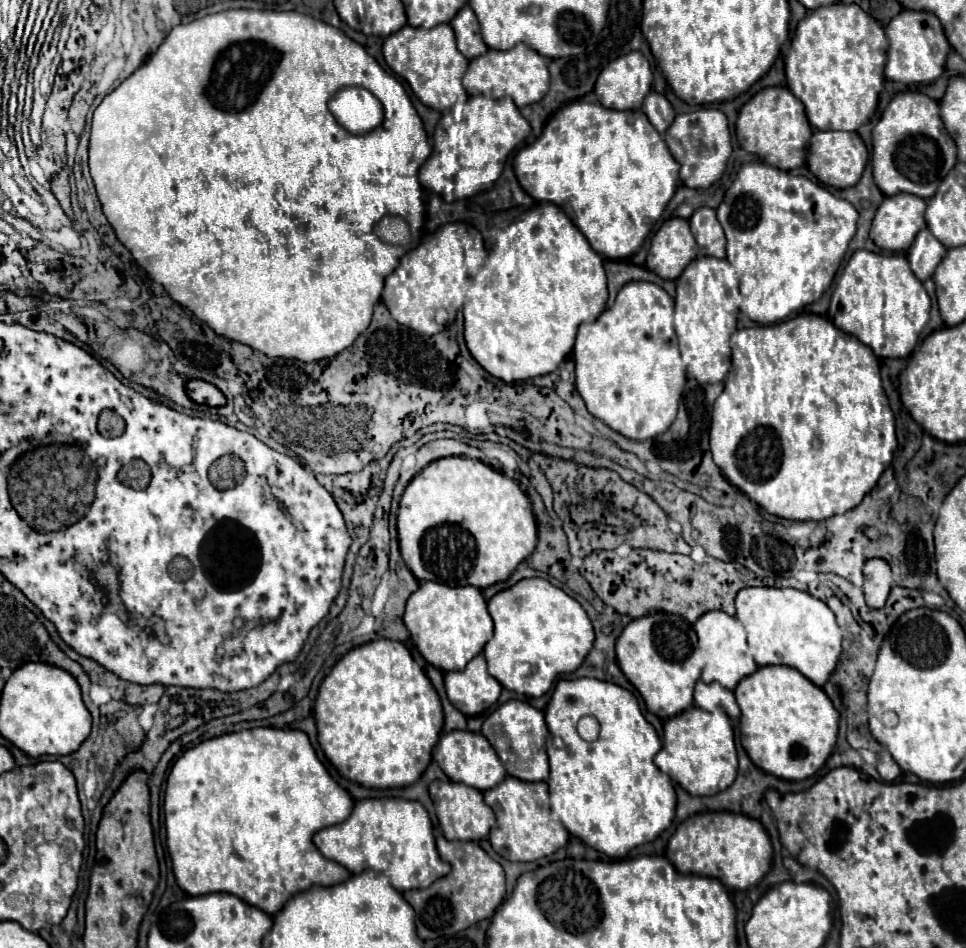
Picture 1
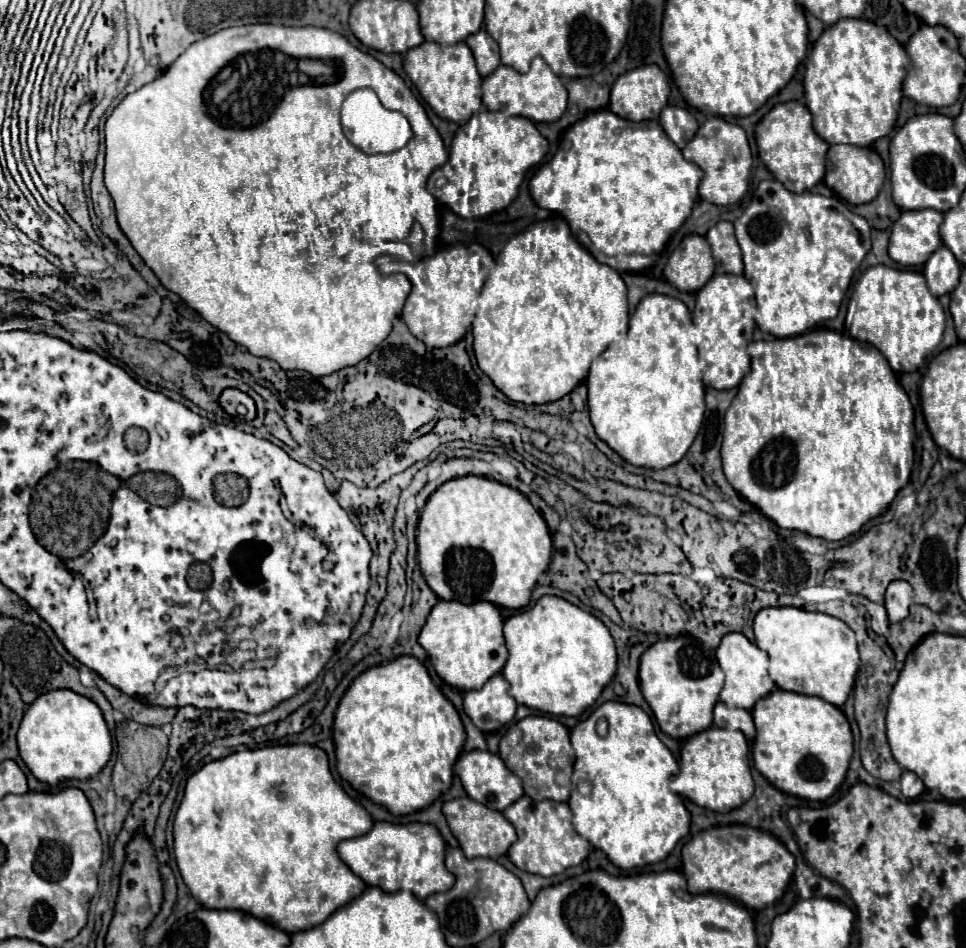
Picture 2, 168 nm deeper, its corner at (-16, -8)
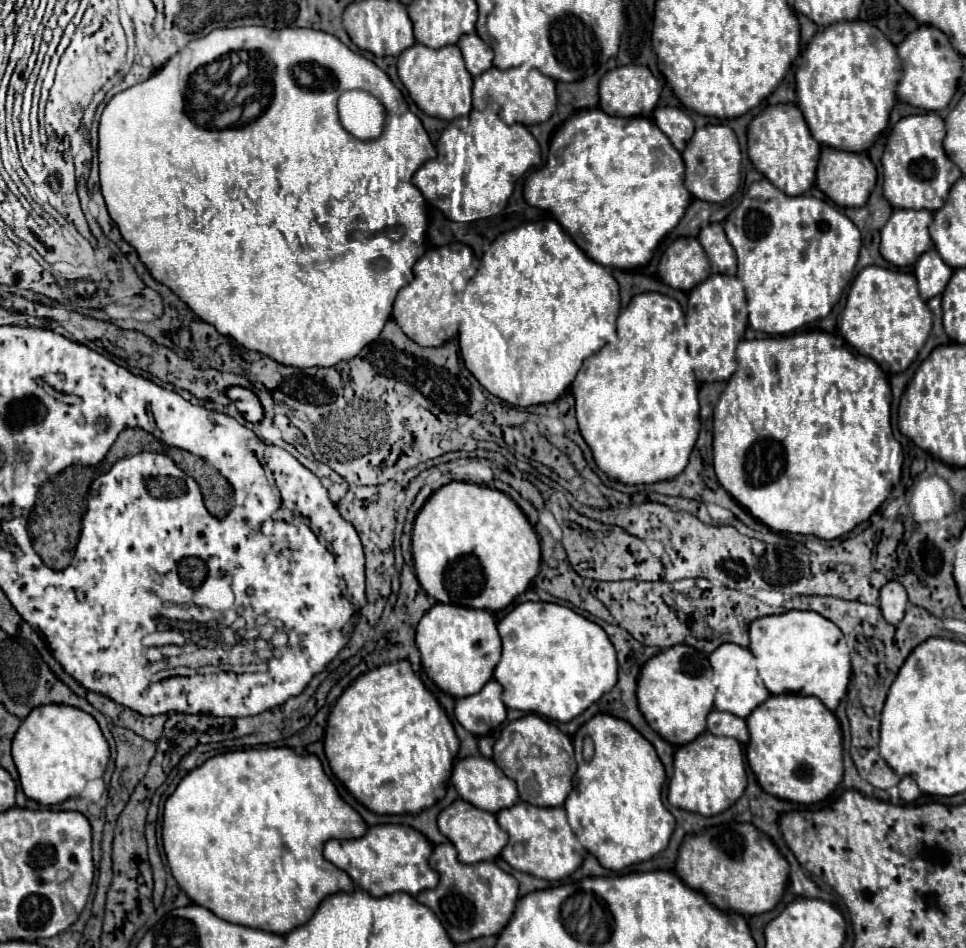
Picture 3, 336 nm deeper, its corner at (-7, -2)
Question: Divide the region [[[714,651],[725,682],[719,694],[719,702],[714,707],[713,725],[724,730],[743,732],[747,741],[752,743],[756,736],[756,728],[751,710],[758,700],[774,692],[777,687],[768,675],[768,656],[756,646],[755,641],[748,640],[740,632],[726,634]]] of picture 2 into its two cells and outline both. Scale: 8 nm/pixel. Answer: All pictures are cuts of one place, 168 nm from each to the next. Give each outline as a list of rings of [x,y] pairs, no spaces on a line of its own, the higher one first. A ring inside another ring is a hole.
[[[740,632],[726,634],[714,651],[716,661],[725,676],[719,701],[726,704],[728,708],[742,708],[751,712],[758,700],[776,690],[776,683],[768,675],[768,656],[756,646],[755,641],[748,640],[744,634],[740,634]]]
[[[722,702],[716,703],[713,711],[713,725],[724,730],[736,730],[743,732],[747,741],[755,739],[756,728],[751,712],[742,708],[728,708]]]

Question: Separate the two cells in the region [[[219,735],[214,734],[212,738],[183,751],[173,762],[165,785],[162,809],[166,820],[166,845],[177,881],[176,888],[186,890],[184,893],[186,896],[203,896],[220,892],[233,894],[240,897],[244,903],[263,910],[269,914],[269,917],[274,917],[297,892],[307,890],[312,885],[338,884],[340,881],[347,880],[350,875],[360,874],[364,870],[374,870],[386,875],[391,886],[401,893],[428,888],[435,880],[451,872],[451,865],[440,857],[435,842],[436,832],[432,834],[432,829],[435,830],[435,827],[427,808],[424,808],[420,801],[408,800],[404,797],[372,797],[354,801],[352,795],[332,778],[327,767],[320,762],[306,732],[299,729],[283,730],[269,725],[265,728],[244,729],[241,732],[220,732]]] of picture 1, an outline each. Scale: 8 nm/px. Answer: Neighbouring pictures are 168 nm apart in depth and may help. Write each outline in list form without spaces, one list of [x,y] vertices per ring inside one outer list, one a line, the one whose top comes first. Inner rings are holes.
[[[270,725],[265,728],[255,727],[253,729],[242,730],[241,732],[219,733],[220,736],[213,735],[212,738],[198,743],[189,750],[183,751],[171,766],[167,776],[166,790],[164,794],[164,804],[162,805],[164,820],[166,820],[166,845],[172,860],[172,868],[176,878],[176,888],[186,890],[186,896],[203,896],[205,894],[228,893],[240,897],[244,903],[255,906],[269,917],[274,917],[286,904],[290,897],[297,892],[307,890],[312,885],[329,886],[347,880],[351,875],[341,864],[337,864],[328,858],[324,858],[317,850],[317,846],[312,843],[312,837],[321,828],[333,826],[344,822],[350,816],[355,804],[354,798],[344,789],[336,779],[329,774],[327,767],[320,762],[316,752],[310,744],[306,732],[297,729],[273,728]]]
[[[372,797],[356,800],[350,816],[344,822],[321,828],[312,837],[312,843],[324,858],[344,866],[351,875],[360,874],[364,870],[374,870],[386,875],[391,886],[398,892],[413,889],[424,889],[431,886],[435,880],[447,876],[451,872],[451,865],[440,857],[435,837],[436,832],[427,808],[417,800],[404,797]]]

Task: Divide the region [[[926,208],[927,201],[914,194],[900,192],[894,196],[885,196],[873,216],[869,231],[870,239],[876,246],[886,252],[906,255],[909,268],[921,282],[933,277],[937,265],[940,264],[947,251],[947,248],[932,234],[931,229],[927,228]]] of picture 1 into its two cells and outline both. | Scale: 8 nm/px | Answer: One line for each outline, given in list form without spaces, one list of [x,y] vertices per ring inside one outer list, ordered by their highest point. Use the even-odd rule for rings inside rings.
[[[914,194],[885,196],[873,216],[870,239],[886,252],[907,253],[917,232],[927,227],[926,208],[927,201]]]
[[[924,228],[917,232],[916,239],[908,248],[907,256],[909,268],[914,272],[916,278],[925,282],[936,270],[938,264],[944,258],[947,248],[932,234],[931,229]]]

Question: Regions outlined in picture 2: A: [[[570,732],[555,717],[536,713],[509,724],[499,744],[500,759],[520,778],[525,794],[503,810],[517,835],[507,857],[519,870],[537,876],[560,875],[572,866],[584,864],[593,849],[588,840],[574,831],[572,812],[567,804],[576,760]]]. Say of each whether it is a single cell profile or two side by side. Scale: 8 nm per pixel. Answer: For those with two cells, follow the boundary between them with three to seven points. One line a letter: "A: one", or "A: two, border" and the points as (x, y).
A: two, border (525, 795), (535, 800), (551, 799), (556, 802), (566, 803)

